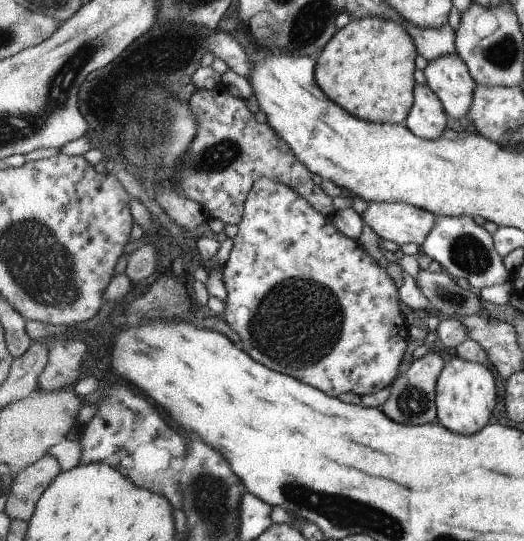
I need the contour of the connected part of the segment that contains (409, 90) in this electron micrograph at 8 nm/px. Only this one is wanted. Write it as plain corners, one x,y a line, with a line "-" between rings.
377,17
351,20
345,27
337,30
337,35
328,41
316,62
316,81
320,88
337,105
352,113
355,117
369,123
399,124
408,119
415,103
415,57
418,53
413,45
413,38
401,25
393,21
383,21

